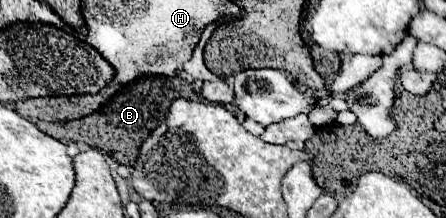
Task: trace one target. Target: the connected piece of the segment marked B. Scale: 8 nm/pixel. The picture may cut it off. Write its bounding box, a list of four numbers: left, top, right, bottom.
[41,75,199,165]

